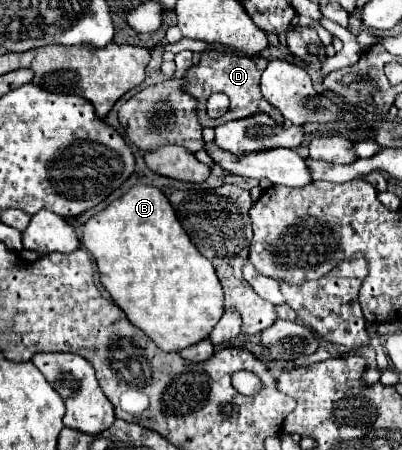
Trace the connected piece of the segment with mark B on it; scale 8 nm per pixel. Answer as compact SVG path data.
M135 185L121 199L91 217L83 227L83 245L95 257L101 285L121 307L127 319L139 327L161 351L181 351L209 337L223 315L223 289L215 275L215 267L193 247L189 235L181 227L167 195L157 187Z

